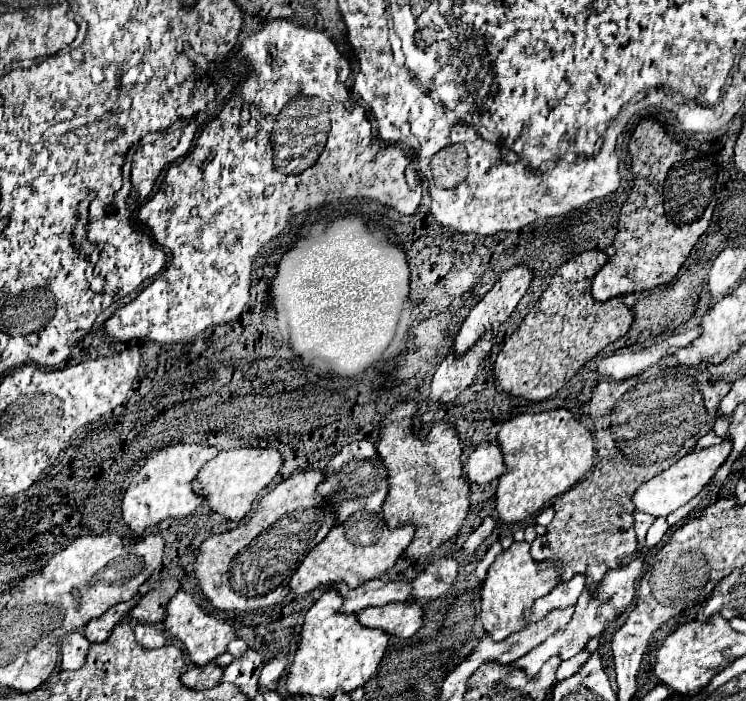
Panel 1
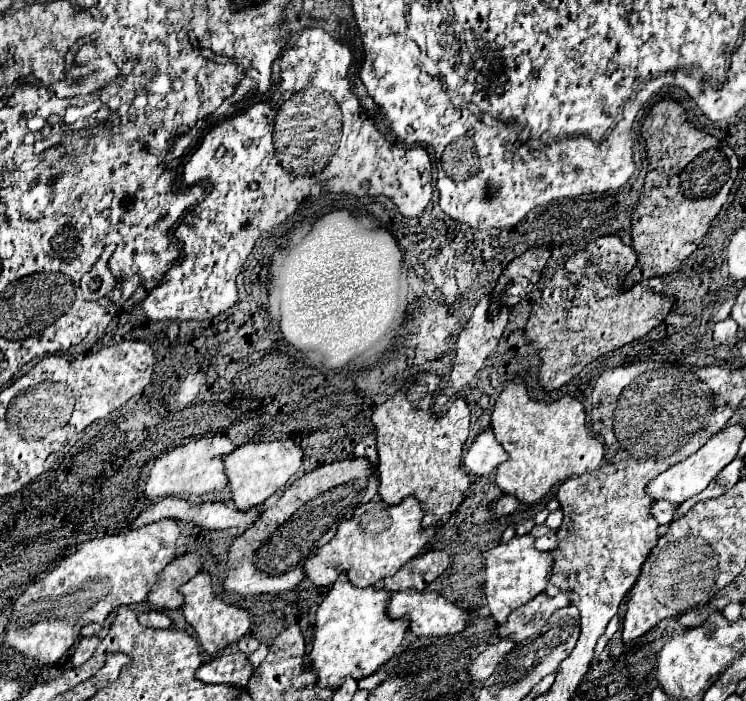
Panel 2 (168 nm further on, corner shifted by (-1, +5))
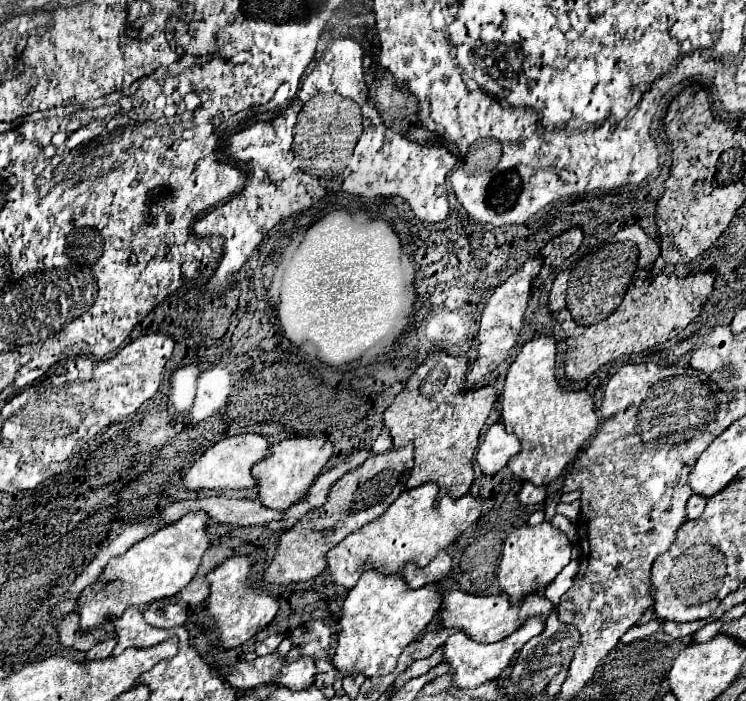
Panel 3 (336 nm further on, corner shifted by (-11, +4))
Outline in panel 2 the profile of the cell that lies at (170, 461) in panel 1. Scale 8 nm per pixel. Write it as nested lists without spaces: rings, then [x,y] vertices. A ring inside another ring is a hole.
[[[204,436],[198,440],[192,440],[184,446],[174,448],[162,458],[156,458],[154,468],[150,472],[150,478],[146,482],[146,496],[150,500],[160,500],[164,496],[176,494],[176,496],[200,496],[208,492],[216,492],[228,486],[228,476],[224,472],[224,456],[232,454],[234,448],[238,448],[230,438],[226,436]]]

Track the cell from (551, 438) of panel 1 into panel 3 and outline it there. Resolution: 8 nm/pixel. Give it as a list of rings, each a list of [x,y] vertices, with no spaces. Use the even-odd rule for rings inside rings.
[[[546,335],[532,339],[510,365],[502,393],[502,421],[508,433],[514,433],[522,443],[522,451],[510,457],[508,467],[516,479],[530,481],[534,485],[548,485],[566,473],[586,439],[598,427],[590,393],[562,391],[554,377],[554,363],[556,341]]]

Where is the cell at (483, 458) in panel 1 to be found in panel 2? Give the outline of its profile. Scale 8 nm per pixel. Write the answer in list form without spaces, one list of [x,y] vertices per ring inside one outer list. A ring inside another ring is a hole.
[[[486,428],[470,444],[470,448],[464,456],[464,468],[466,468],[466,472],[484,476],[484,474],[490,474],[504,460],[508,460],[508,454],[504,452],[502,444],[496,440],[494,432],[490,428]]]

